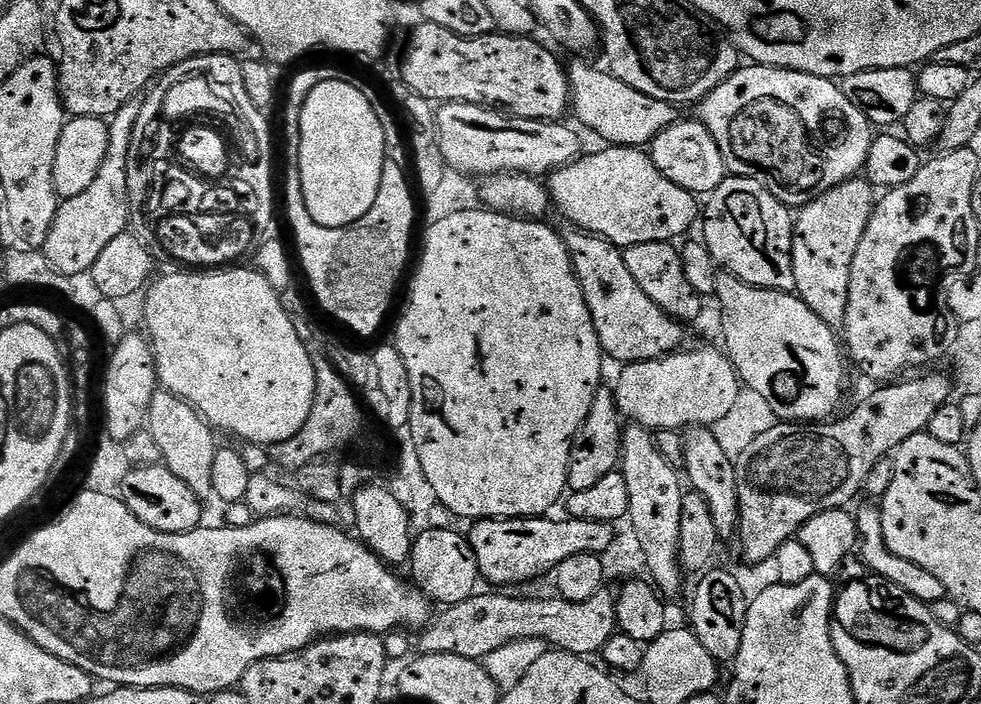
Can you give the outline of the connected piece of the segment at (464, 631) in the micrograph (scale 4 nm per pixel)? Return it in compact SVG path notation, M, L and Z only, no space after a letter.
M608 590L596 592L586 602L570 602L559 598L552 600L515 600L512 596L483 596L477 594L466 602L458 602L443 610L437 611L428 625L419 629L419 651L424 654L454 654L462 658L483 661L494 650L506 646L512 640L531 638L543 640L545 645L553 649L569 652L575 656L592 658L603 653L606 642L617 631L616 622L616 596Z

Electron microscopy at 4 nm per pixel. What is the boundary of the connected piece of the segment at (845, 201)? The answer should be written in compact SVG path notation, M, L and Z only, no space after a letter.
M853 178L813 195L794 216L792 225L792 269L796 283L795 294L822 322L833 328L841 327L846 318L850 266L854 262L854 254L858 250L858 242L862 242L862 234L872 217L874 207L874 196L872 200L872 195L874 195L874 189L867 179Z

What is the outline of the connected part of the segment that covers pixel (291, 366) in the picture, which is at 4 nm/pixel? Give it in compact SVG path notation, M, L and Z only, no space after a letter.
M228 266L223 270L176 270L180 272L172 272L160 281L157 279L143 297L144 324L148 327L146 336L151 343L156 362L156 379L167 391L191 404L213 429L221 428L232 436L241 436L240 440L249 444L269 446L292 438L306 422L310 406L314 402L314 365L310 363L308 344L296 329L297 321L282 308L277 289L272 288L268 279L261 272L257 272L255 267L240 267Z

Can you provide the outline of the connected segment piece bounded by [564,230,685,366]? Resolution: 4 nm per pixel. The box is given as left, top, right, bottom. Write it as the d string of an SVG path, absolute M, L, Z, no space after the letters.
M572 230L569 233L564 236L564 244L568 247L572 268L582 286L584 301L590 310L590 318L594 322L594 330L598 334L598 342L605 357L609 361L617 360L617 365L623 366L643 360L657 360L660 356L668 356L677 351L685 343L684 332L680 329L683 327L661 308L654 306L654 302L650 302L646 294L642 294L642 286L638 286L638 282L634 282L630 275L630 270L626 270L623 251L600 236L591 236L589 232Z

